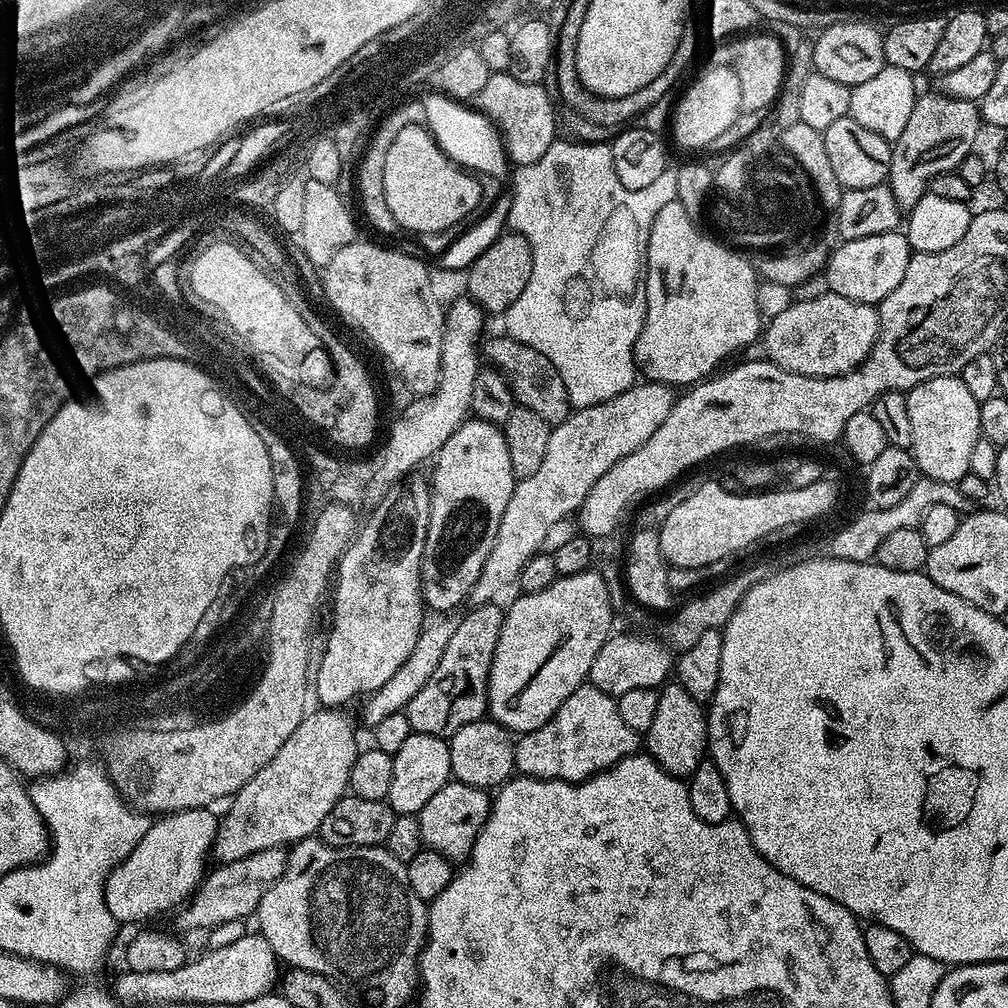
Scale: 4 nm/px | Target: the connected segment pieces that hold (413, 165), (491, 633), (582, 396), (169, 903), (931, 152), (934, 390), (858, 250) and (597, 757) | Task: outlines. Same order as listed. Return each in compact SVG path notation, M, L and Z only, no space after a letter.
M424 124L406 126L398 138L394 138L394 146L386 154L385 178L386 206L397 220L401 229L409 228L412 234L446 230L448 226L461 223L472 211L481 207L481 195L477 177L454 163L438 145L432 133Z
M499 603L478 604L469 607L464 612L462 626L458 626L454 638L450 638L450 646L446 646L446 654L442 654L442 662L438 662L438 670L434 670L430 682L410 698L408 707L408 721L413 732L430 734L431 736L442 736L451 738L462 726L466 726L475 720L485 719L488 712L488 679L490 668L494 658L494 650L498 646L498 634L502 634L502 622L504 621L505 609L499 608Z
M557 138L553 140L550 150L546 150L546 154L542 154L542 158L538 158L538 162L519 165L511 173L511 180L512 205L507 227L511 231L520 232L526 238L526 242L530 242L534 266L530 270L530 282L526 282L526 290L522 290L522 294L518 294L518 298L514 298L512 305L502 314L503 331L512 339L522 342L526 346L534 346L534 350L538 350L538 354L546 354L546 358L550 358L550 362L554 362L554 366L566 386L569 405L573 409L589 408L595 404L606 402L610 398L622 394L627 388L631 388L638 380L635 347L636 339L646 318L646 294L642 277L646 271L648 259L648 235L650 226L654 226L654 218L658 218L658 210L662 210L662 206L666 206L666 202L676 198L675 171L665 170L662 174L658 174L658 178L654 178L654 182L650 182L650 186L645 186L642 190L626 190L626 186L622 186L622 182L618 182L618 174L614 170L611 143L575 144L572 140Z
M211 807L187 808L181 812L169 812L152 820L150 830L142 834L138 846L130 850L130 854L106 878L104 883L104 897L106 908L121 925L132 924L135 920L152 920L163 912L179 909L191 900L200 883L204 881L204 855L213 851L216 843L218 827L217 813L212 813Z
M939 90L928 92L925 96L924 93L917 95L914 111L910 113L906 127L892 144L892 161L886 181L901 210L911 210L924 197L924 193L929 191L932 180L938 178L938 174L957 171L963 160L973 155L975 148L972 147L976 144L976 135L980 128L982 129L982 112L977 101L945 96Z
M959 375L954 376L939 376L938 378L930 378L926 382L922 382L918 386L907 389L906 395L908 401L906 402L906 410L910 414L910 427L912 432L912 446L911 454L916 459L916 467L920 476L929 476L938 482L950 482L951 484L959 484L961 478L968 473L970 466L970 454L974 451L974 442L981 440L980 434L980 401L975 400L970 394L970 390L966 390L966 382L960 380Z
M900 230L837 243L823 269L824 276L828 279L828 290L854 302L879 305L886 294L890 294L890 290L896 289L898 282L902 282L912 254L907 235Z
M585 682L570 694L570 698L566 698L566 702L562 702L562 706L558 706L558 714L554 714L546 726L538 726L538 730L523 733L516 740L514 762L516 772L521 776L579 784L581 780L613 768L621 758L637 751L641 744L637 732L622 722L616 697L608 696L590 682Z

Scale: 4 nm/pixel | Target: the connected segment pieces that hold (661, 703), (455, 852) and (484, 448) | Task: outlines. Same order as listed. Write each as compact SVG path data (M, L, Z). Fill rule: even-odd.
M668 682L659 689L658 714L646 733L646 752L672 776L687 778L698 770L708 751L708 717L703 703L694 698L679 682Z
M452 780L444 784L442 790L438 790L438 794L434 794L434 798L430 798L430 802L426 802L426 806L422 806L422 810L418 813L424 847L434 849L438 854L442 854L447 860L453 862L467 860L472 852L472 843L476 841L482 826L488 821L488 812L491 808L492 801L485 789L466 786L461 780Z
M477 418L465 420L457 432L446 438L432 466L430 526L426 530L420 582L425 605L433 613L443 614L457 611L460 603L463 605L474 590L474 582L478 582L478 574L482 574L486 558L490 558L490 546L494 546L494 538L498 538L498 526L502 526L502 514L506 514L506 506L510 502L510 494L514 494L518 478L510 466L510 450L506 450L501 425Z

